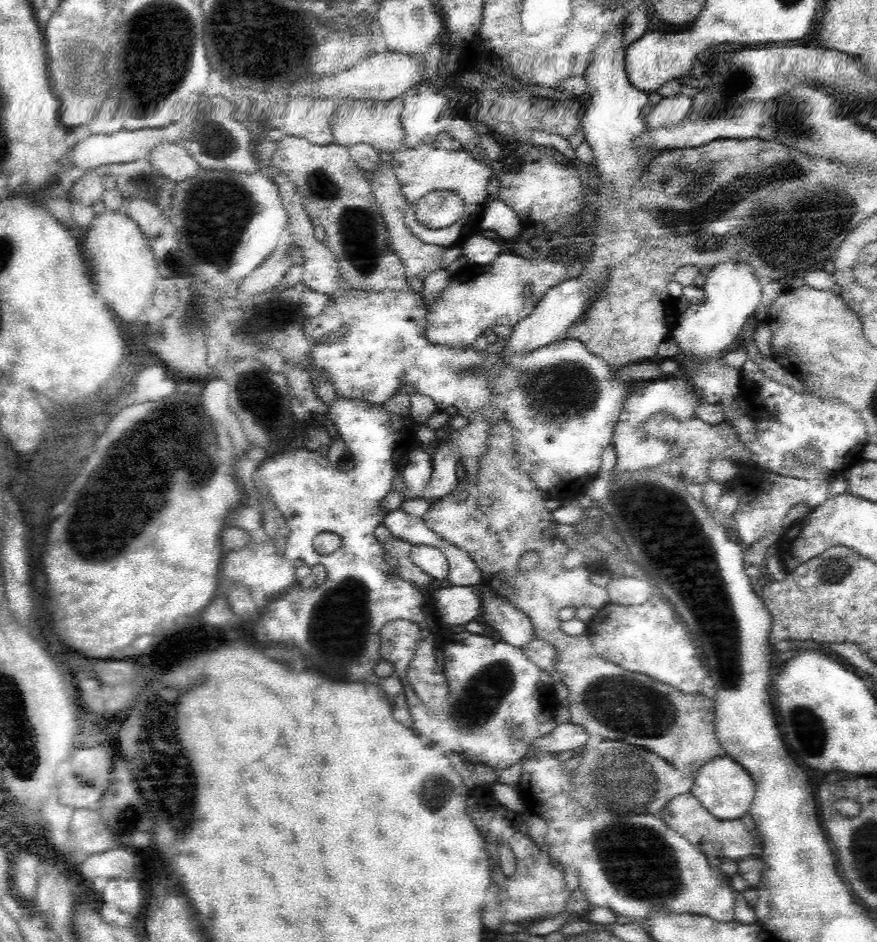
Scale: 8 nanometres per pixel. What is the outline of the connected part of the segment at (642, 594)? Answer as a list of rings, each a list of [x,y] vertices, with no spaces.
[[[624,576],[618,580],[608,580],[608,600],[612,604],[626,604],[626,606],[634,606],[634,604],[642,604],[646,600],[650,600],[652,594],[652,586],[646,580],[638,580],[634,576]]]

